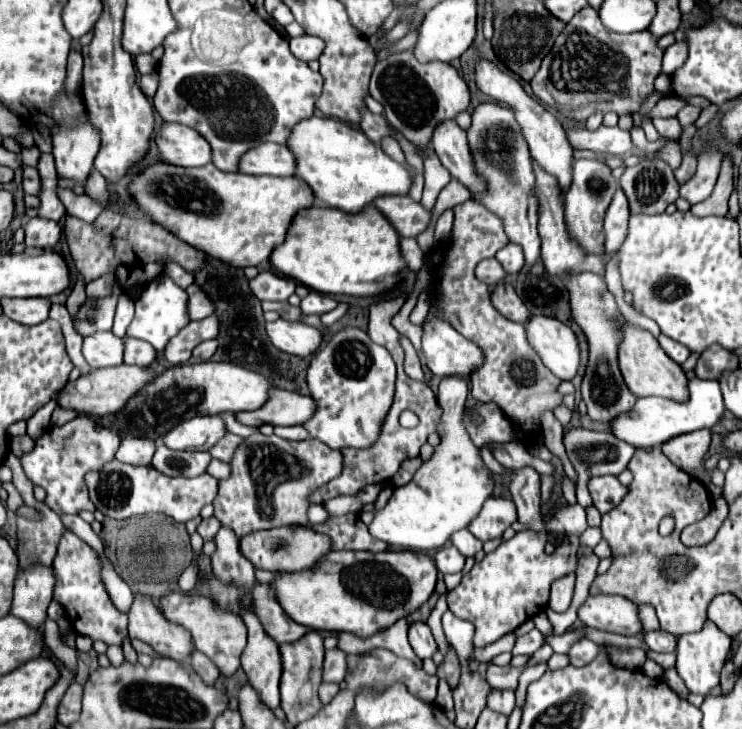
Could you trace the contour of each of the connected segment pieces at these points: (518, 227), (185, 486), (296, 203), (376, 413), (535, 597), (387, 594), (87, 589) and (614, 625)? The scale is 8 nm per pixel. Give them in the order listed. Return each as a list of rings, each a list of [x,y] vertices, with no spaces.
[[[479,104],[473,112],[467,140],[473,148],[477,168],[481,168],[481,176],[493,184],[493,192],[489,192],[491,196],[485,196],[481,202],[493,214],[505,220],[505,232],[509,232],[509,240],[523,248],[525,262],[533,266],[541,258],[541,238],[537,234],[537,200],[533,196],[531,154],[517,128],[517,122],[513,120],[513,112],[509,112],[509,108],[501,108],[499,104]]]
[[[119,460],[103,464],[101,470],[91,470],[85,476],[85,484],[95,508],[105,516],[117,520],[149,512],[161,512],[171,516],[175,522],[187,522],[189,518],[197,516],[201,508],[209,504],[217,494],[217,480],[207,472],[193,478],[171,478],[157,472],[153,466],[131,466]]]
[[[155,164],[143,170],[139,176],[135,176],[129,188],[135,200],[139,202],[141,210],[145,210],[165,230],[173,232],[193,248],[207,252],[213,258],[225,260],[227,264],[233,264],[237,268],[259,266],[269,262],[271,252],[285,242],[285,236],[293,224],[295,214],[299,210],[311,208],[315,200],[309,184],[305,184],[297,176],[277,178],[277,176],[249,176],[241,172],[235,174],[235,172],[221,172],[213,164],[207,164],[205,168]]]
[[[345,326],[313,354],[307,370],[307,386],[317,404],[313,420],[305,422],[311,438],[339,450],[345,446],[365,448],[373,444],[395,394],[395,362],[385,346],[375,344],[357,326]]]
[[[517,532],[511,540],[501,542],[495,552],[485,554],[485,558],[463,576],[459,586],[447,592],[449,610],[475,624],[475,648],[499,640],[537,612],[545,610],[551,584],[557,578],[575,572],[579,550],[577,536],[567,536],[553,554],[547,554],[543,548],[545,536],[537,536],[537,532]]]
[[[329,552],[309,572],[277,574],[273,588],[277,588],[277,600],[281,600],[285,612],[297,624],[311,630],[351,632],[369,638],[387,630],[399,618],[417,612],[433,594],[435,580],[437,570],[433,568],[433,560],[421,552]]]
[[[65,528],[57,546],[57,556],[53,560],[53,572],[57,578],[53,598],[63,604],[77,634],[103,640],[105,644],[121,644],[127,636],[127,616],[113,606],[109,594],[103,588],[99,568],[99,558],[93,548],[89,548],[79,536]]]
[[[611,594],[587,596],[585,604],[579,608],[579,620],[589,628],[623,636],[635,636],[641,632],[637,606],[627,598]]]

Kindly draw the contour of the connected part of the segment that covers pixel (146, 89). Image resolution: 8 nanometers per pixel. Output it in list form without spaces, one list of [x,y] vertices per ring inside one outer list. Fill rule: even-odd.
[[[153,72],[153,74],[145,74],[145,76],[141,76],[141,80],[139,80],[139,88],[141,88],[141,92],[143,92],[147,98],[151,98],[151,96],[155,94],[157,84],[159,84],[159,78],[157,78],[155,72]]]

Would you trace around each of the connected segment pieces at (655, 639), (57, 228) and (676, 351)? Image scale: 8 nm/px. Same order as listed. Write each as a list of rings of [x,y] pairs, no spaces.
[[[645,632],[645,644],[649,646],[649,650],[653,652],[675,652],[677,646],[677,638],[669,632]]]
[[[31,218],[25,226],[25,244],[35,248],[55,248],[63,236],[63,226],[45,218]]]
[[[665,334],[659,336],[659,344],[661,344],[661,348],[665,350],[665,354],[667,354],[671,360],[675,360],[677,364],[683,364],[683,362],[687,360],[687,356],[691,354],[689,348],[685,348],[683,344],[675,342],[673,338],[669,338],[669,336],[665,336]]]

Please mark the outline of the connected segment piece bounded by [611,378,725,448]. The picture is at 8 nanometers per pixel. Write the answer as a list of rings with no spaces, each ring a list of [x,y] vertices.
[[[693,378],[689,380],[689,398],[685,402],[675,402],[657,396],[639,398],[637,404],[633,406],[633,412],[629,412],[629,416],[617,418],[611,424],[611,428],[613,434],[625,440],[627,444],[633,444],[635,448],[647,448],[647,446],[661,446],[673,436],[681,436],[699,428],[711,428],[723,418],[723,414],[725,414],[725,404],[719,382]]]

